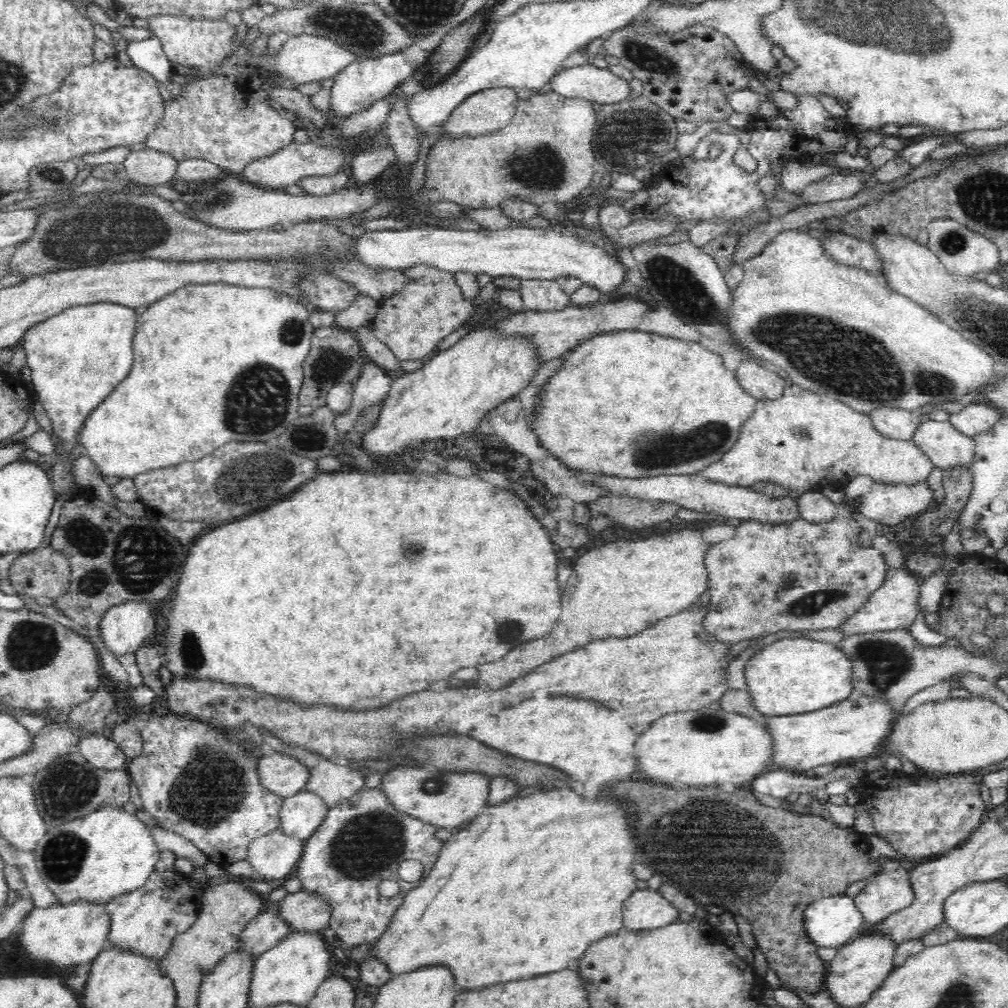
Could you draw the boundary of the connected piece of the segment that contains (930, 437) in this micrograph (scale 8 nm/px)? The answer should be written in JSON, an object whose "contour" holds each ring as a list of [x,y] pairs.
{"contour":[[[928,420],[914,430],[911,442],[942,470],[958,464],[972,464],[974,441],[959,432],[950,421]]]}

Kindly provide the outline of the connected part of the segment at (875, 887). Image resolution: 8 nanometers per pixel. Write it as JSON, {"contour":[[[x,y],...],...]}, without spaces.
{"contour":[[[900,860],[878,863],[870,881],[854,898],[868,925],[884,922],[916,899],[910,872]]]}

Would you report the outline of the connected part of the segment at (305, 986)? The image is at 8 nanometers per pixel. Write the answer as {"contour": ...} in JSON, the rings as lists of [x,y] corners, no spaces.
{"contour":[[[293,931],[289,936],[280,940],[274,947],[269,948],[257,957],[255,972],[250,986],[250,1007],[269,1007],[270,1005],[281,1002],[292,1002],[296,1004],[308,1004],[320,985],[330,976],[330,964],[332,963],[333,953],[331,945],[326,942],[322,931],[296,932]]]}

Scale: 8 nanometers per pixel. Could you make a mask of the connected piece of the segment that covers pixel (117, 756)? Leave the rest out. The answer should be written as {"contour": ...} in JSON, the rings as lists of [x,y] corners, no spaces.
{"contour":[[[103,732],[84,734],[75,750],[98,768],[114,770],[128,766],[127,756]]]}

